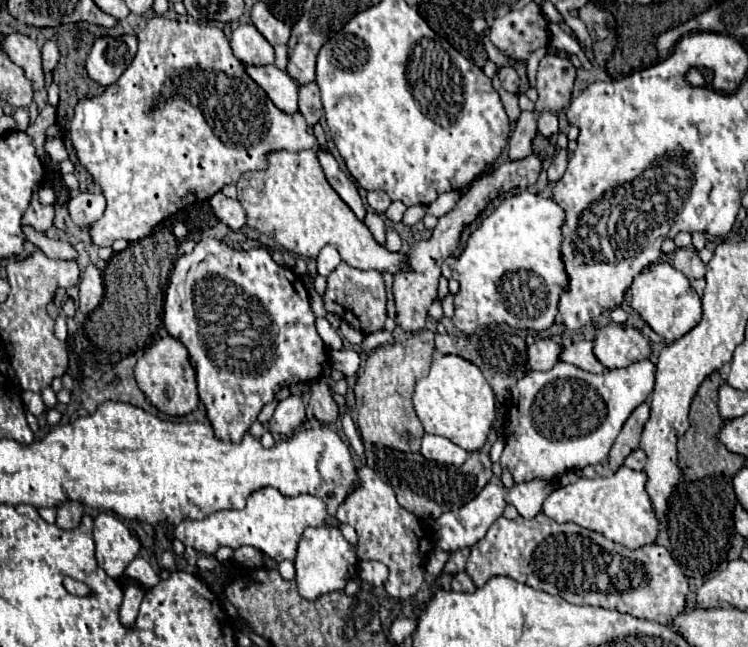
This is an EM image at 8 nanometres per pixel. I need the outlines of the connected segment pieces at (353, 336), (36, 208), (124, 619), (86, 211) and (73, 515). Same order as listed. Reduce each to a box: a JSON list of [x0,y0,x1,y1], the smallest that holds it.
[[339,321,363,345],[23,199,55,233],[119,585,145,627],[67,191,105,229],[57,501,83,531]]

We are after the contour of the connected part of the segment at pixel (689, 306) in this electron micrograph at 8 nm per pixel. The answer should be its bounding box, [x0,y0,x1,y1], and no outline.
[631,263,701,343]

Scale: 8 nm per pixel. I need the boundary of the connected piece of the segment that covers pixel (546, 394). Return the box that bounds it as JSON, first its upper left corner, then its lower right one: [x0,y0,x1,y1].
[501,359,655,483]

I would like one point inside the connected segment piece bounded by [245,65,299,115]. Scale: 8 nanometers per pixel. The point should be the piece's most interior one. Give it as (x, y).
(280, 88)

